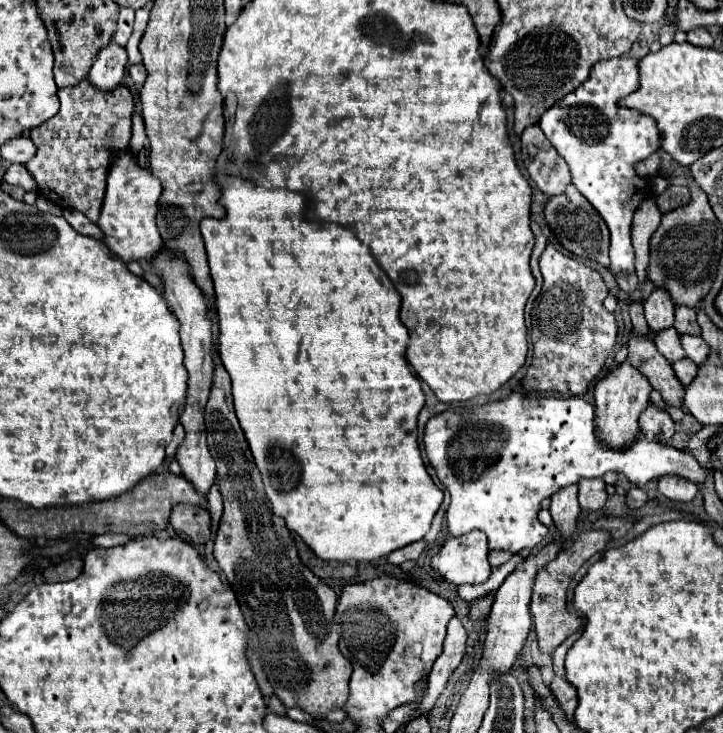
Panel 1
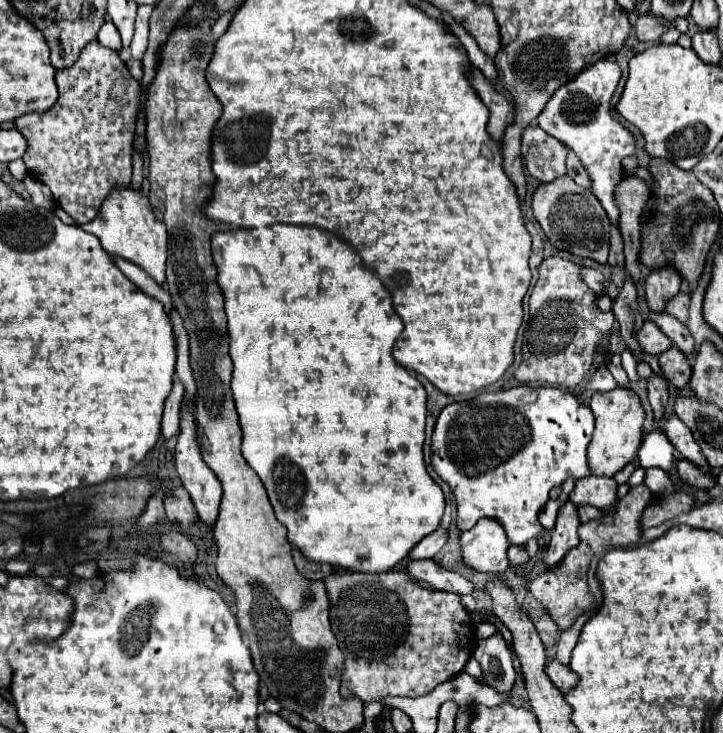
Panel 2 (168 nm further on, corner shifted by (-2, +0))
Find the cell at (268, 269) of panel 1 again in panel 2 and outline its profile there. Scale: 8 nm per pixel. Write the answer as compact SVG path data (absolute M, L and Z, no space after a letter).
M273 225L263 229L237 229L213 235L213 257L217 265L217 283L225 297L225 313L229 319L229 353L235 365L231 389L235 407L239 413L239 425L243 431L241 453L253 471L261 477L269 501L277 519L289 531L289 543L295 545L309 561L327 563L341 569L361 573L381 573L393 569L403 561L409 551L429 533L433 533L445 511L445 497L441 487L429 477L423 461L425 441L425 387L405 367L397 365L391 357L391 347L403 329L401 317L397 317L387 289L381 285L377 273L367 271L357 255L345 241L339 241L333 233L325 233L315 227L297 225Z

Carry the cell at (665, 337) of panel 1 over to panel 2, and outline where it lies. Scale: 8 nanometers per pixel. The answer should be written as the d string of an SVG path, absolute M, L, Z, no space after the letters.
M645 321L643 327L637 331L637 343L645 353L651 353L651 355L659 355L673 345L669 337L665 337L657 329L657 325L653 325L653 321Z

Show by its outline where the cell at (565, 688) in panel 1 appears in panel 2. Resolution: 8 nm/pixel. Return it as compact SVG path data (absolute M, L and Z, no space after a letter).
M553 659L553 661L547 663L545 673L551 677L553 685L555 685L561 693L567 693L569 689L573 689L573 685L577 685L577 681L579 681L577 673L573 673L567 665L559 663L557 659Z

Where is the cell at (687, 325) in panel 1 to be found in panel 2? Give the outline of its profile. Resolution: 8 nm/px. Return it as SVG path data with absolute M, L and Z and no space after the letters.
M679 291L677 295L673 295L667 305L665 305L665 311L669 315L673 315L675 319L679 319L681 323L685 323L685 317L687 317L687 307L689 307L689 295L685 291Z

